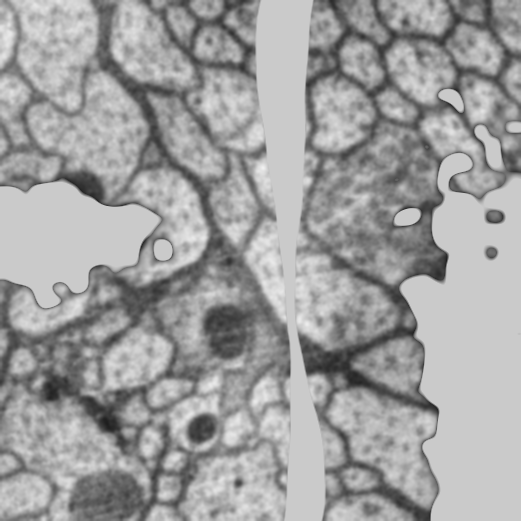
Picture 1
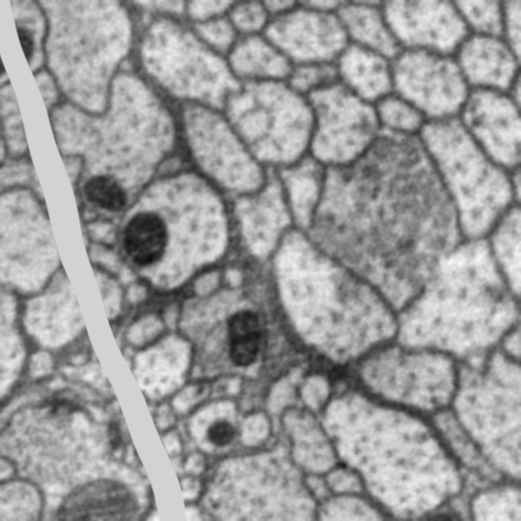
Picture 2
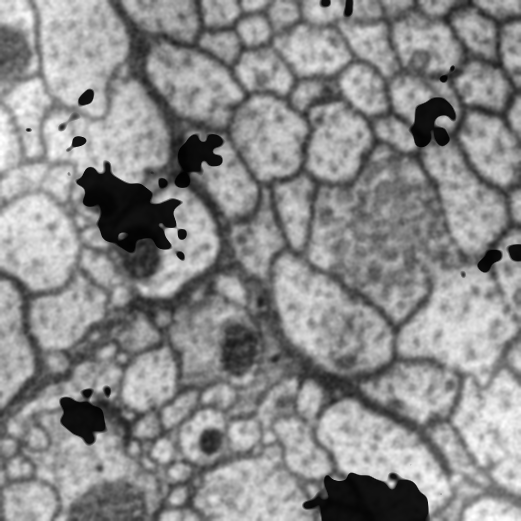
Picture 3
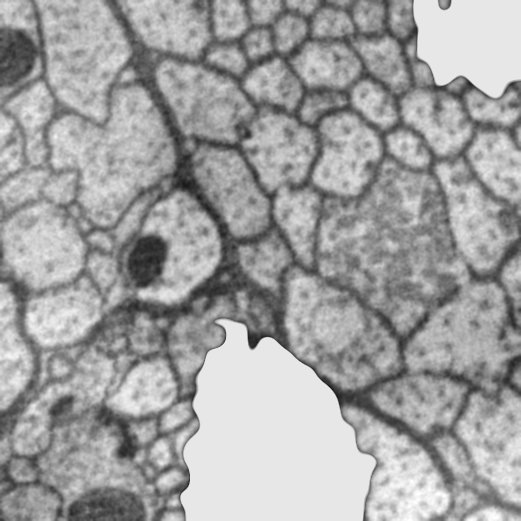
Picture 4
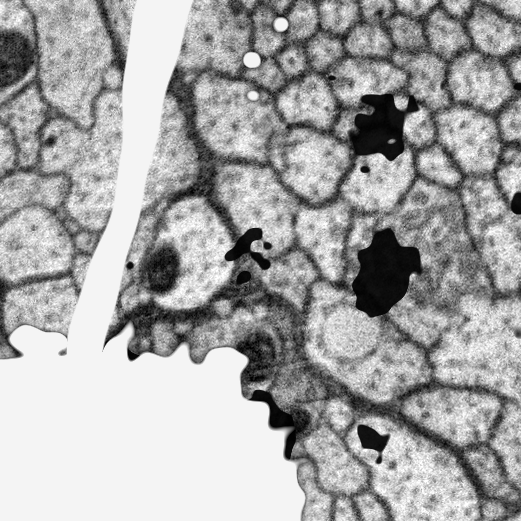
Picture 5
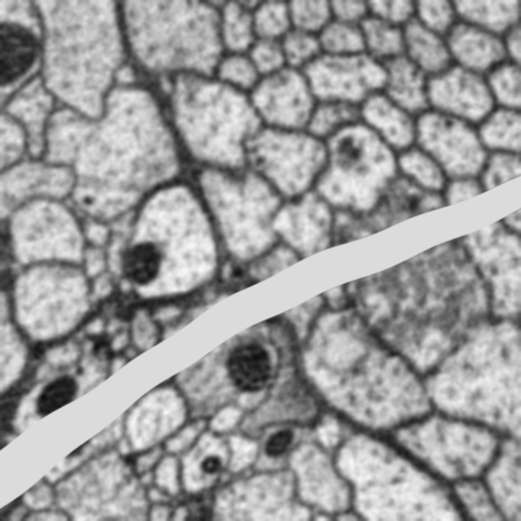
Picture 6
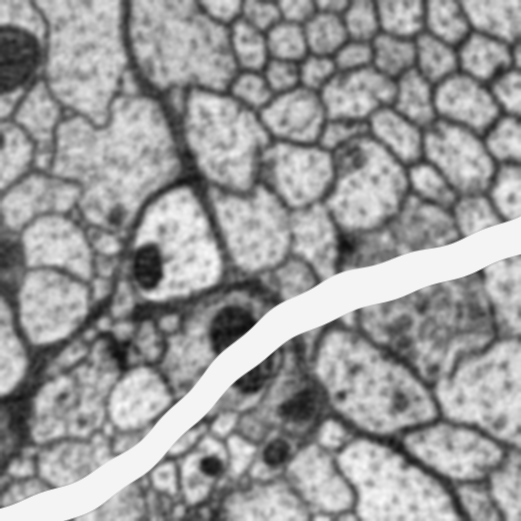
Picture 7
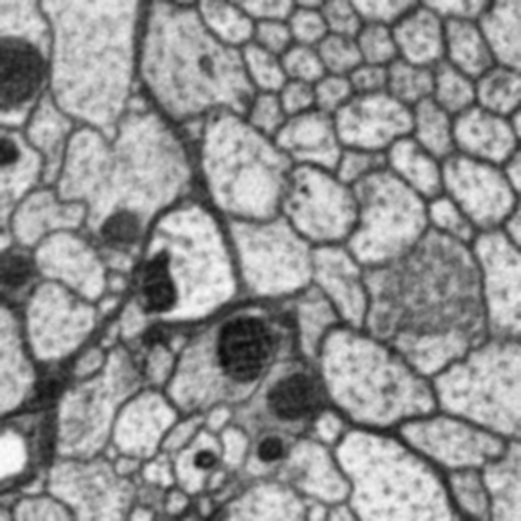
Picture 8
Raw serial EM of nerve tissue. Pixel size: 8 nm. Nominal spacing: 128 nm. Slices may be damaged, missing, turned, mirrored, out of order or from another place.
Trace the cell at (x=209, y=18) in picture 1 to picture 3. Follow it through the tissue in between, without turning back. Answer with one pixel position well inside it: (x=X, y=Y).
(x=255, y=30)

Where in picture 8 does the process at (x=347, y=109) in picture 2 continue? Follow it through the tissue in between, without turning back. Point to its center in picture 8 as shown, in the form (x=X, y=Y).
(x=394, y=216)

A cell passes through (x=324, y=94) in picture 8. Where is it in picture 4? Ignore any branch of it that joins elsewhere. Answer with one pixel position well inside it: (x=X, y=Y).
(x=291, y=29)

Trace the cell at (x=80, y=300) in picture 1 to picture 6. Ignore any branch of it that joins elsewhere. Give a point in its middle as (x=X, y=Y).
(x=51, y=301)

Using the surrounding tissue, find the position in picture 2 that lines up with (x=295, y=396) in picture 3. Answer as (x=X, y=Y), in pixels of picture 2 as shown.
(x=302, y=394)

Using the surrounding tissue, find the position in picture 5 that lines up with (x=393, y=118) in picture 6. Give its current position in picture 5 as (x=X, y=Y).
(x=423, y=131)

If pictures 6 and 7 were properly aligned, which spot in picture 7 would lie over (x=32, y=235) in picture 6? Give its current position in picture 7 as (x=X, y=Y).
(x=36, y=242)

